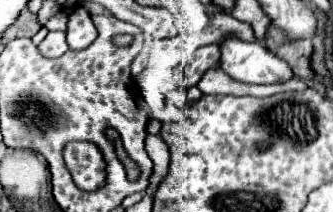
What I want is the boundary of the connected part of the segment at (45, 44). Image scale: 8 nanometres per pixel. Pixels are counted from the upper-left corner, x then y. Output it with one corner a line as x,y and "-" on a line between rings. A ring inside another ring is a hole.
50,31
48,37
38,45
40,53
44,57
60,57
68,51
68,45
66,45
66,33
64,31

